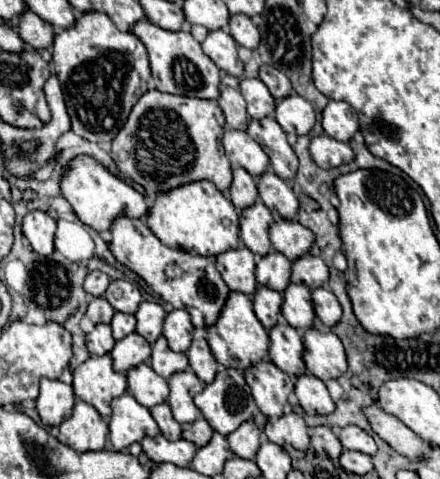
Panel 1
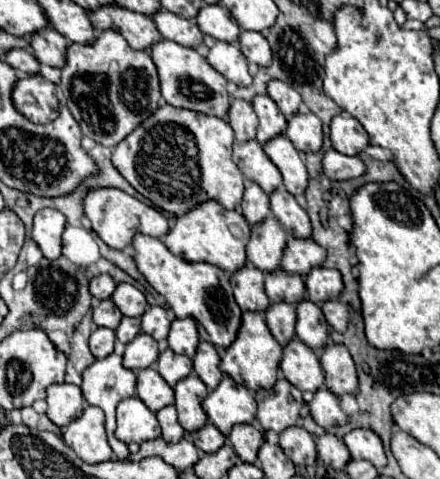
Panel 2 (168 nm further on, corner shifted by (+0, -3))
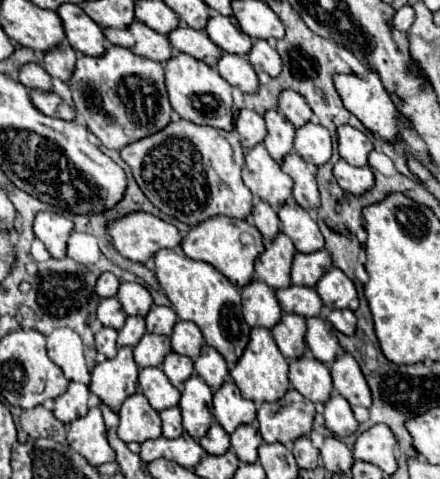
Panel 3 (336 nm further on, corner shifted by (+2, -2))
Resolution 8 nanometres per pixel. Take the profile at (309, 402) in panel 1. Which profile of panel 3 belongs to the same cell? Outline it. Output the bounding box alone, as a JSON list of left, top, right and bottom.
[323,393,359,437]

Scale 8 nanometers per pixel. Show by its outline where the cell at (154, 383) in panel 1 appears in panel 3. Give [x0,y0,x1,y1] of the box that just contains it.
[139,367,179,411]

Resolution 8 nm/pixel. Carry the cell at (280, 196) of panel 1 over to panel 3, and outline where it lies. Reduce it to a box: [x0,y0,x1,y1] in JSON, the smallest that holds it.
[279,199,323,253]

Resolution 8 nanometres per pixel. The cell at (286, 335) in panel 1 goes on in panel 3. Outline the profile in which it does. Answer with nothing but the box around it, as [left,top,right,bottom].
[289,355,333,403]

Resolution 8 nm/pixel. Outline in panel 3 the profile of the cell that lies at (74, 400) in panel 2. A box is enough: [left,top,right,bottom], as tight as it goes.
[53,381,89,423]

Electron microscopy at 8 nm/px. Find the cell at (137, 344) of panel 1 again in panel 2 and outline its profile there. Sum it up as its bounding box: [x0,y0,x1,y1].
[123,334,159,370]

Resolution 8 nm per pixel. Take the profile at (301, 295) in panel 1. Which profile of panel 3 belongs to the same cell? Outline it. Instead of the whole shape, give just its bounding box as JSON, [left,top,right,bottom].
[305,317,339,363]

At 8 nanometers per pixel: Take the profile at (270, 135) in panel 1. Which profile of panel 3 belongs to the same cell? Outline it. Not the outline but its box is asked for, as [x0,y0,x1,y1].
[281,153,319,209]

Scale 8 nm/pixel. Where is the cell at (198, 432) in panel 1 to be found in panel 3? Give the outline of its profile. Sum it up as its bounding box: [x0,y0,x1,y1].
[199,421,229,455]

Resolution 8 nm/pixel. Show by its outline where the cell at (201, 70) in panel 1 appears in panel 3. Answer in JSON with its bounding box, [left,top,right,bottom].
[163,53,235,131]

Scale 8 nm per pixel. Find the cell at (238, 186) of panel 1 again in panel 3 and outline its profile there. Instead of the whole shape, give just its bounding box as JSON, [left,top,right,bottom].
[253,199,279,239]

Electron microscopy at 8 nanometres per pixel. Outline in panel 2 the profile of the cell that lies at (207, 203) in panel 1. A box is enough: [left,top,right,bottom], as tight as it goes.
[163,200,251,272]

